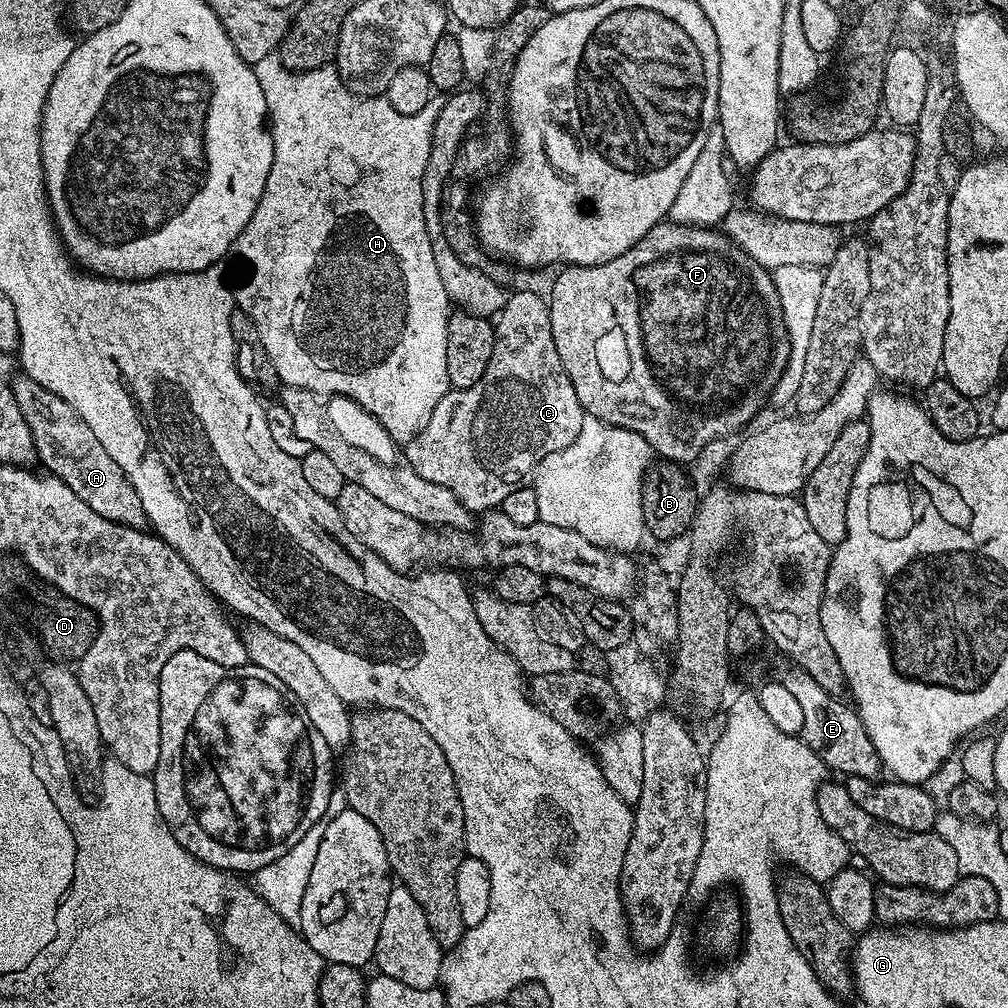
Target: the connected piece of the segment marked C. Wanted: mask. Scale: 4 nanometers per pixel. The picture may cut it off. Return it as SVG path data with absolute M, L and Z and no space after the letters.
M512 292L506 306L494 320L496 341L494 354L490 354L490 362L486 366L486 374L474 382L469 388L452 388L434 406L434 414L430 414L430 422L403 449L402 456L408 460L407 467L412 468L429 482L438 482L438 486L446 486L473 514L483 514L499 509L501 502L510 494L510 490L521 487L524 480L533 475L536 467L546 458L546 454L554 454L554 450L562 450L578 438L578 430L582 430L585 418L584 407L578 402L578 394L574 394L574 386L562 366L562 358L558 358L558 346L554 346L554 334L548 317L548 302L536 292Z

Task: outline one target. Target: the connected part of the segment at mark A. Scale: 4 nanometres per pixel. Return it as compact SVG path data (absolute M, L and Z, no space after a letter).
M23 374L11 377L14 402L18 402L18 410L22 410L22 418L26 418L26 426L30 426L32 441L36 447L39 463L44 463L51 475L57 476L82 502L102 518L118 522L120 525L143 529L147 525L145 511L141 499L134 486L126 478L126 474L110 454L98 442L98 437L78 418L78 410L70 406L70 402L62 402L58 394L50 394L46 386L38 386L34 378Z

